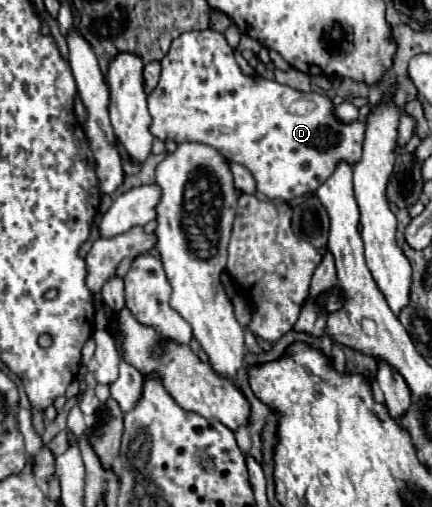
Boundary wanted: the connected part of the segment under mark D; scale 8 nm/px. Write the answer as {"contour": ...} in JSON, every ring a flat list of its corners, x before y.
{"contour":[[204,29,204,31,190,31,186,35,180,35,178,39,174,39,168,55,160,61,162,63,162,75,160,75,160,81,156,85,156,89,148,95,148,109,150,109,150,115,152,115,152,123,150,123,150,133,160,139,160,141,176,141,178,145,180,143,204,143,204,145,210,145,214,147,226,161,230,163,240,163,244,167,250,169,250,173,254,175,254,181,256,181,256,189,266,195,268,199,284,199,284,201,290,201,294,197,300,197,304,193,312,193,316,191,334,171,336,163,346,159,348,163,356,163,362,155,362,139,364,139,364,125,360,121,354,121,350,125,344,125,344,123,338,123,334,117,332,117,332,101,330,97,326,95,318,95,318,93,300,93,300,91,294,91,286,85,280,85,276,81,268,81,264,77,250,77,250,75,244,75,240,65,236,63,234,59,234,49,226,43,224,35,218,33,218,31,210,31,210,29]]}

